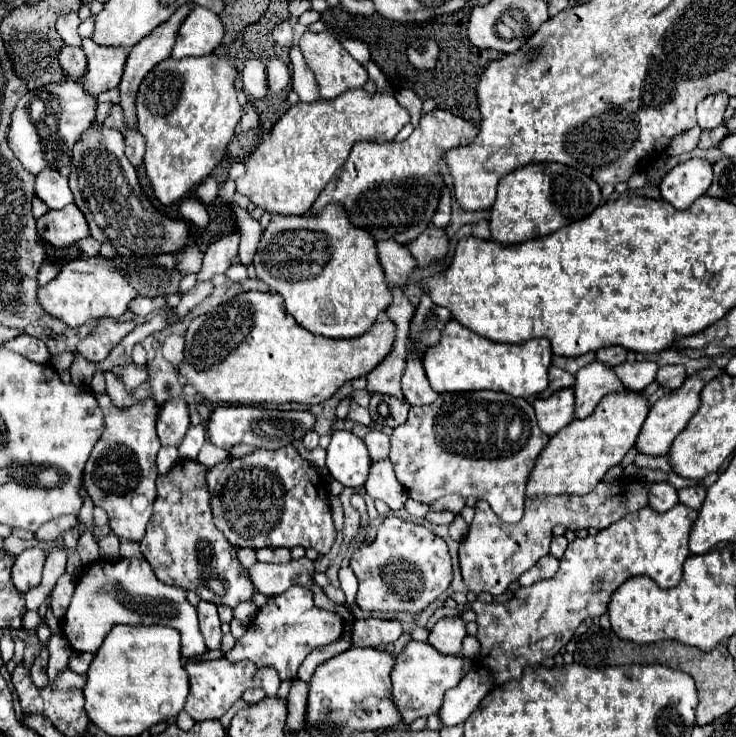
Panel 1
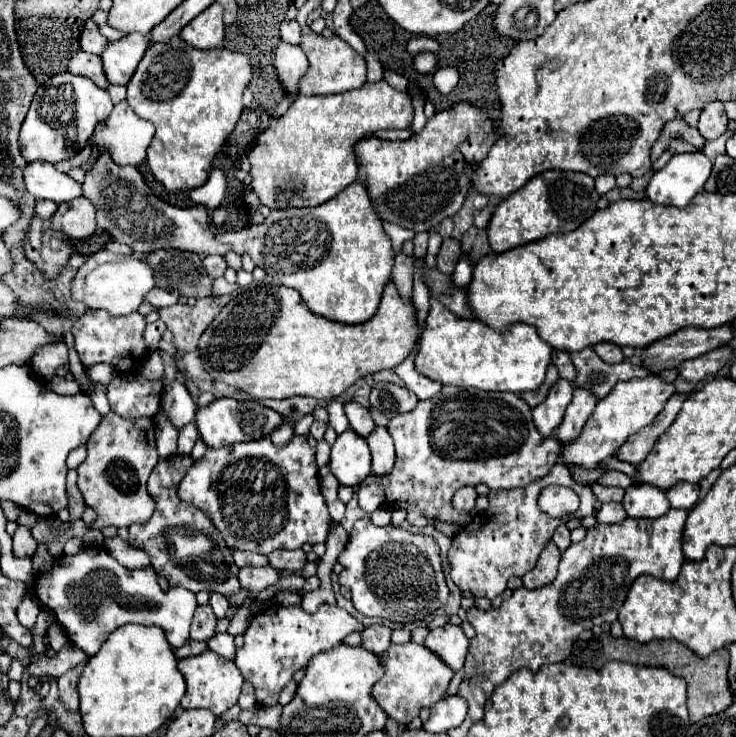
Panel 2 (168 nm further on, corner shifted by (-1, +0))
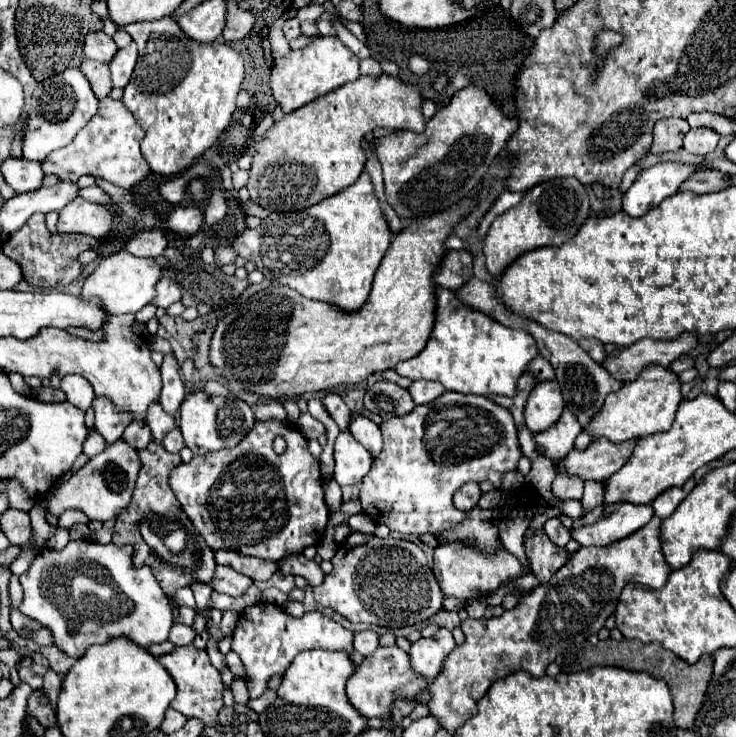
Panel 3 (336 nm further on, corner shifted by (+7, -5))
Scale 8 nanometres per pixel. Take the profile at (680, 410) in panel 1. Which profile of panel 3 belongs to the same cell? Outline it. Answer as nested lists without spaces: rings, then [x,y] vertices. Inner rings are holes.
[[[598,438],[590,442],[590,446],[584,452],[572,450],[572,454],[568,454],[558,464],[558,468],[568,474],[576,474],[582,480],[604,482],[628,462],[636,444],[638,444],[636,438],[626,440],[622,444],[612,444],[606,438]]]

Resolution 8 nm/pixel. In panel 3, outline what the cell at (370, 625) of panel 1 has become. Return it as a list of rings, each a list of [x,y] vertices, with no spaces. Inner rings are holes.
[[[372,630],[366,632],[356,632],[354,634],[354,648],[366,658],[378,648],[378,634]]]

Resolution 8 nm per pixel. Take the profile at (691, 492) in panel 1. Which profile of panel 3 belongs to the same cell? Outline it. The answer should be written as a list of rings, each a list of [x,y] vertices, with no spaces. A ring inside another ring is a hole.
[[[688,480],[684,486],[680,488],[668,488],[664,490],[654,502],[652,502],[652,508],[654,508],[654,514],[660,516],[660,518],[668,518],[676,508],[678,504],[692,492],[694,488],[694,480]]]

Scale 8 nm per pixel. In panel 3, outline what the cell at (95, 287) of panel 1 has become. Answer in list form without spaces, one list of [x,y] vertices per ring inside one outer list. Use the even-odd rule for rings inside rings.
[[[116,252],[100,258],[94,272],[84,280],[82,298],[94,300],[98,298],[102,310],[108,316],[114,314],[136,314],[154,298],[154,286],[162,276],[162,268],[152,258],[136,258],[128,252]]]

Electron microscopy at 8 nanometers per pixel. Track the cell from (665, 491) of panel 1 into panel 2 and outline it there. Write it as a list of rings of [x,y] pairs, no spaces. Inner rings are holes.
[[[638,483],[626,489],[622,507],[626,515],[634,519],[656,519],[670,509],[664,491],[650,485],[638,485]]]

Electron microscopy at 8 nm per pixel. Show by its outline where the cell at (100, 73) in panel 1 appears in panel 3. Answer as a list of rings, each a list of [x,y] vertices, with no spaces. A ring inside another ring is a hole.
[[[132,42],[128,48],[116,52],[116,58],[112,58],[112,62],[108,64],[114,88],[124,88],[128,84],[130,74],[132,74],[134,64],[136,64],[136,56],[138,56],[136,42]]]

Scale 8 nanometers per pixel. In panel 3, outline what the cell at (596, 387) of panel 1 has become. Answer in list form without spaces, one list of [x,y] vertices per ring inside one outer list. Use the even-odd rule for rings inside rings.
[[[564,408],[564,414],[556,422],[556,426],[540,432],[536,442],[546,458],[550,458],[552,462],[560,462],[564,456],[570,454],[570,450],[574,450],[574,440],[580,432],[582,430],[580,422],[576,422],[576,414]]]

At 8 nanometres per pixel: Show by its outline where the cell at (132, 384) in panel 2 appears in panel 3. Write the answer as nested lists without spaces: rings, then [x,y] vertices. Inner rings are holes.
[[[94,398],[92,404],[96,412],[96,432],[104,436],[106,442],[114,442],[122,436],[122,432],[128,428],[128,424],[134,420],[132,414],[120,414],[110,398]]]

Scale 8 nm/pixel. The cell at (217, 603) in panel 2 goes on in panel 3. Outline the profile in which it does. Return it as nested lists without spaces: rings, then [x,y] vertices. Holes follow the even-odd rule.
[[[194,582],[190,586],[194,590],[194,596],[196,596],[196,606],[200,612],[204,612],[208,608],[208,602],[210,602],[210,594],[212,594],[212,588],[208,584],[198,584]]]

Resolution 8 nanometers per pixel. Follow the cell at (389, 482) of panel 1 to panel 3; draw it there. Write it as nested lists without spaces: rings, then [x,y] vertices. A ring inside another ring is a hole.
[[[354,416],[350,422],[350,434],[376,458],[382,450],[382,434],[378,424],[374,424],[370,418]]]

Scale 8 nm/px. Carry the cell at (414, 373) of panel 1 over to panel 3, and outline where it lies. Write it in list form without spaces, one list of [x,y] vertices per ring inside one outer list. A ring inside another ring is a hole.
[[[416,380],[408,388],[410,396],[414,398],[414,404],[428,404],[434,398],[438,398],[444,392],[444,386],[438,382],[428,382],[428,380]]]

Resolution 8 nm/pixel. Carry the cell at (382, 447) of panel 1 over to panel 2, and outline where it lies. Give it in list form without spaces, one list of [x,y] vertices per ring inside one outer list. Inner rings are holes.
[[[348,401],[344,405],[344,411],[346,411],[346,417],[350,421],[350,427],[362,435],[362,437],[368,437],[368,433],[372,433],[372,429],[376,427],[372,417],[370,417],[370,411],[364,409],[362,405],[358,405],[356,401]]]

